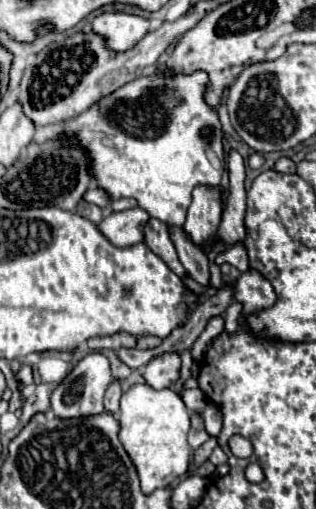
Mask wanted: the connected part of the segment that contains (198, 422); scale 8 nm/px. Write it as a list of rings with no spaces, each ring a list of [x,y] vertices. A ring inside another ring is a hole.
[[[190,412],[190,414],[192,414],[190,416],[192,426],[190,426],[190,434],[188,434],[188,444],[192,448],[200,448],[210,438],[210,434],[204,428],[204,418],[198,412]]]

